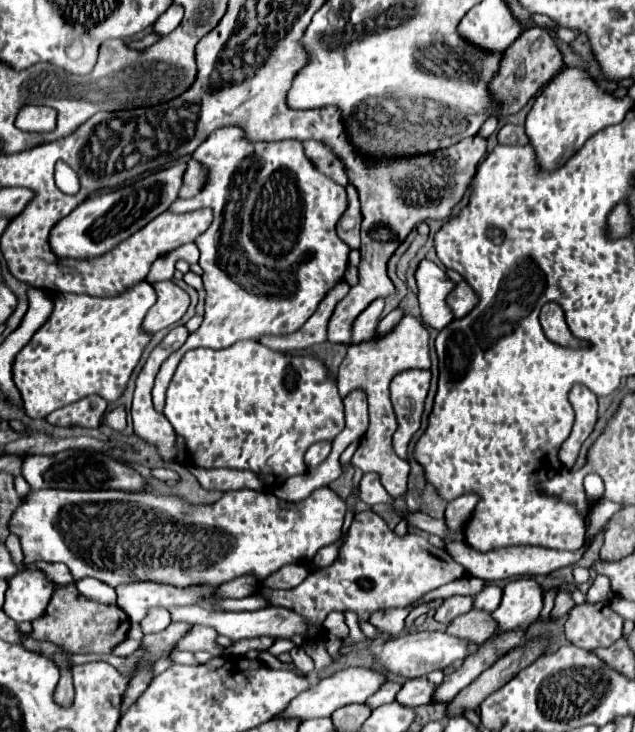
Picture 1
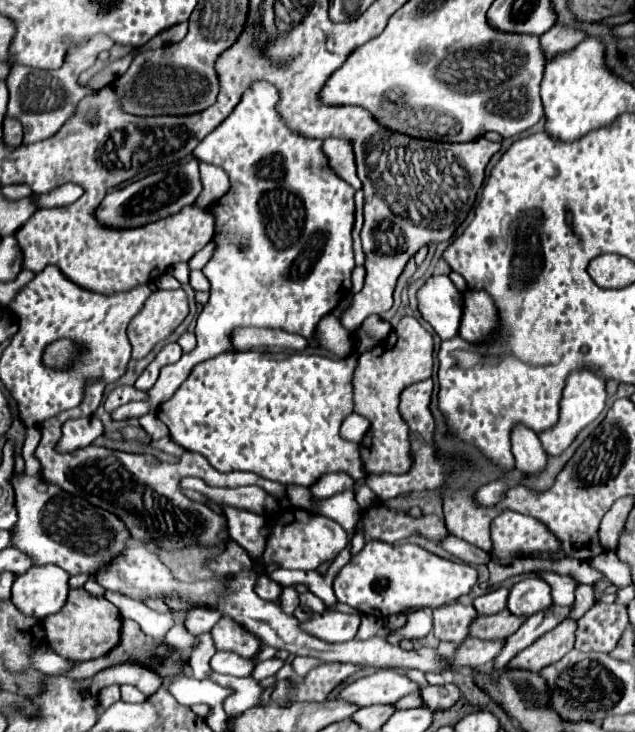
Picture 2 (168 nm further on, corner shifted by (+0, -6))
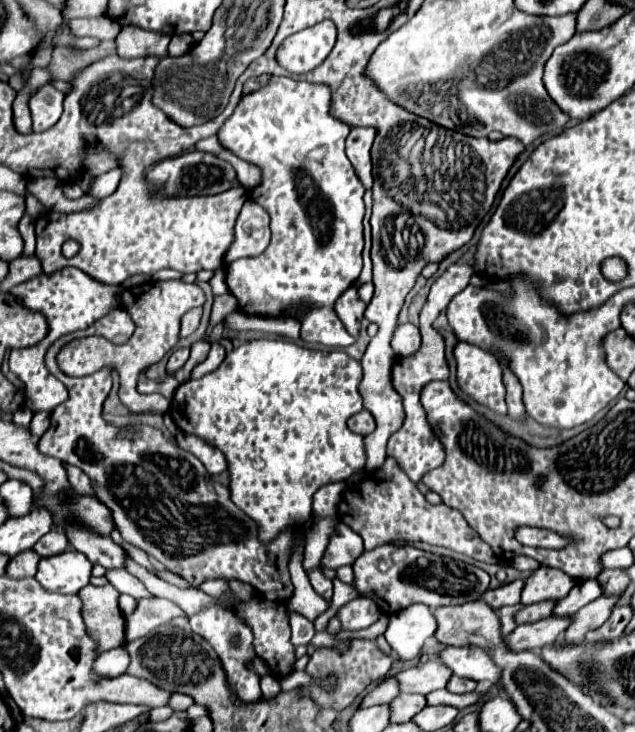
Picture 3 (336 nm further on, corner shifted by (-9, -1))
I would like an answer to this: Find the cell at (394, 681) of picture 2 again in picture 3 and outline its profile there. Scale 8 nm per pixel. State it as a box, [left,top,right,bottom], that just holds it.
[395,659,453,695]

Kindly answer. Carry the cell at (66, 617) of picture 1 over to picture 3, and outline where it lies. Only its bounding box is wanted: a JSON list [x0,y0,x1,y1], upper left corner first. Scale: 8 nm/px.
[79,585,125,651]

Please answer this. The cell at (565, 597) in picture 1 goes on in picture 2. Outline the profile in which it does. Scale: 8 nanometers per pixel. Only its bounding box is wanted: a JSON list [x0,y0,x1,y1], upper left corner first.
[568,584,594,620]

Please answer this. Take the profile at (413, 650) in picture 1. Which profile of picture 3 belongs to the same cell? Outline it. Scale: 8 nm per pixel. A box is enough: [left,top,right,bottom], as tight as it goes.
[505,615,571,651]

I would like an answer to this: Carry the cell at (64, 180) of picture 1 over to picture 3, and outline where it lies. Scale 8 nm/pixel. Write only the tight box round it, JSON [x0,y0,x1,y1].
[89,169,123,199]

